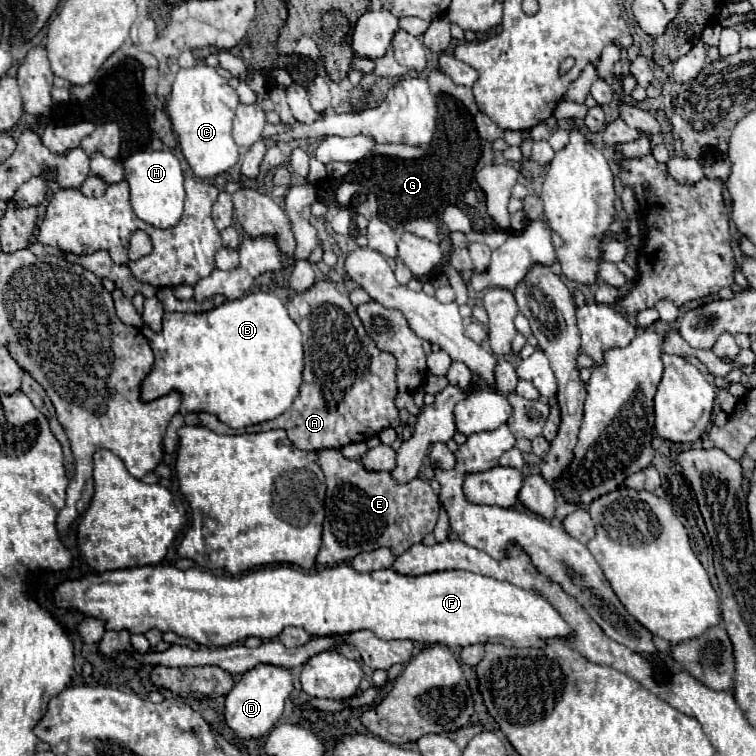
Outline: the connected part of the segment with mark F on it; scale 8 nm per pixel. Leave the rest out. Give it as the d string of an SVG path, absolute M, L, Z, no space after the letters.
M348 563L314 573L304 573L296 565L280 565L240 577L216 577L194 567L182 571L174 565L130 567L66 579L52 591L52 601L58 607L102 619L110 631L160 629L206 647L228 647L248 637L274 639L288 625L302 627L310 635L370 629L380 639L410 639L446 647L486 641L506 647L546 647L546 639L566 639L572 633L546 599L508 581L472 571L398 575L394 569L380 569L358 573Z

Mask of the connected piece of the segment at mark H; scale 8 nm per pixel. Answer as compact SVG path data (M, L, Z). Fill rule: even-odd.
M144 149L130 155L123 161L124 179L130 185L130 203L134 213L160 229L174 227L182 217L184 205L184 175L180 169L180 161L174 157L170 149L153 151Z

